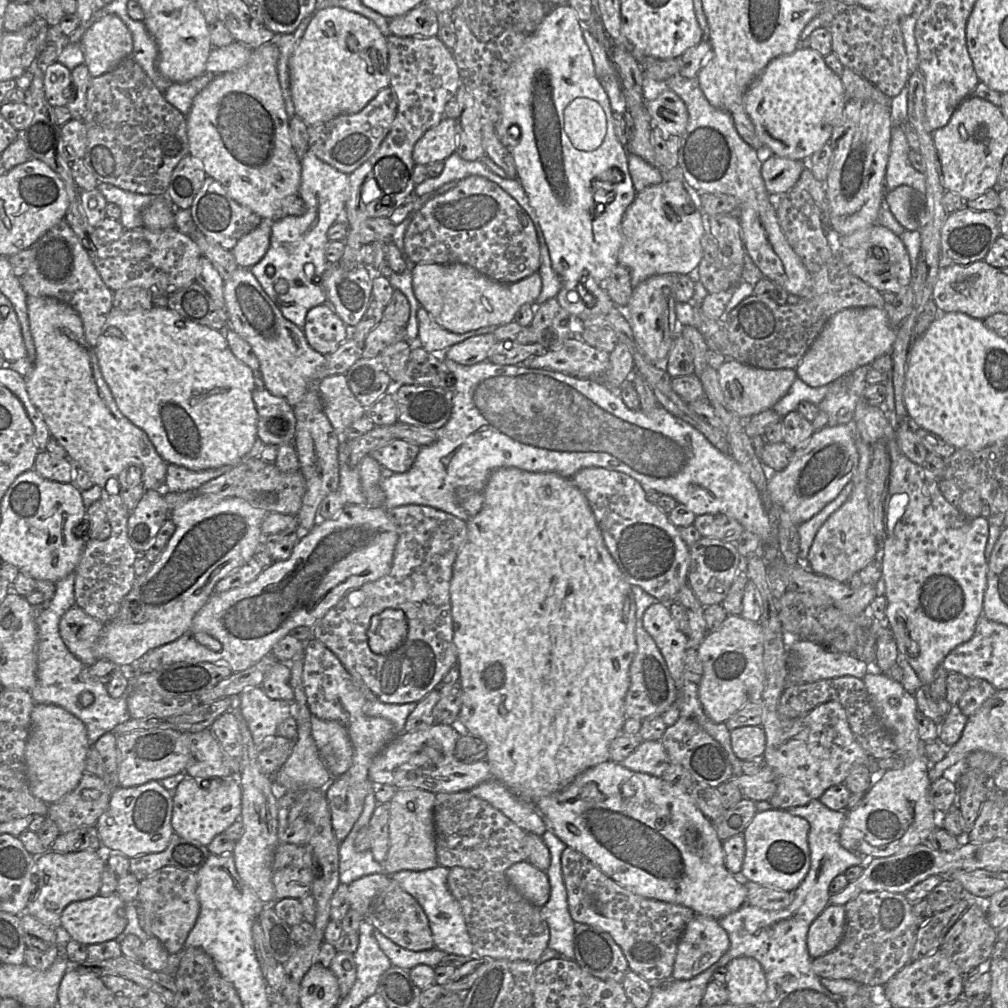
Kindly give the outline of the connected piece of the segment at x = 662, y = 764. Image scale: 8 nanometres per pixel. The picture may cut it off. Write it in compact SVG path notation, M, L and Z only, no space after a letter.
M648 740L642 741L621 764L635 772L662 777L669 763L663 743L660 740Z

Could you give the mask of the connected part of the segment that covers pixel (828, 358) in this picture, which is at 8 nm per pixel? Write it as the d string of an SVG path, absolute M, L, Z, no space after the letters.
M877 307L846 308L833 315L804 354L797 376L811 387L821 387L876 358L891 353L897 329L890 325L887 312Z

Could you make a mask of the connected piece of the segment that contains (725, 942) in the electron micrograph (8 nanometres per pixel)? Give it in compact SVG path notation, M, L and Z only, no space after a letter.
M696 914L679 940L671 977L694 978L715 964L729 946L728 934L717 919Z

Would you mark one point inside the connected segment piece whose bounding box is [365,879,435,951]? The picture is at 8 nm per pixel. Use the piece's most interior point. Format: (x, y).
(396, 914)

